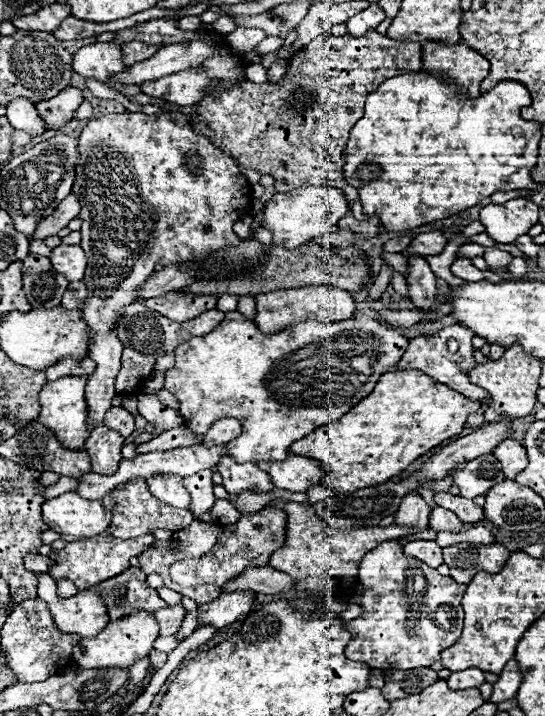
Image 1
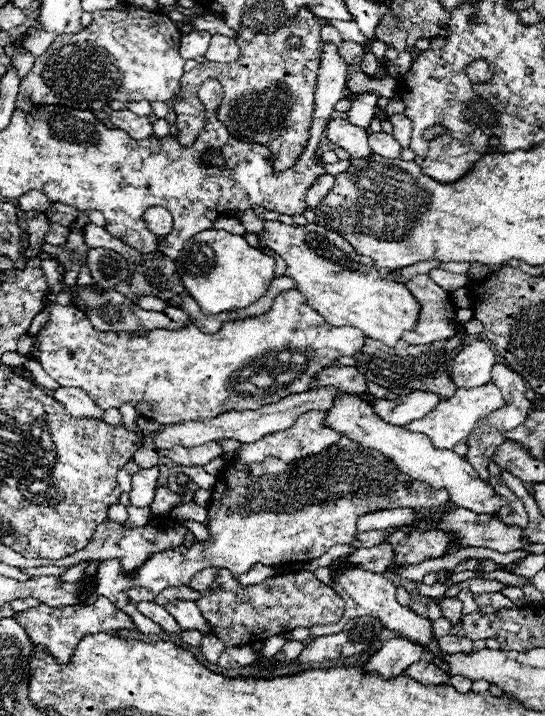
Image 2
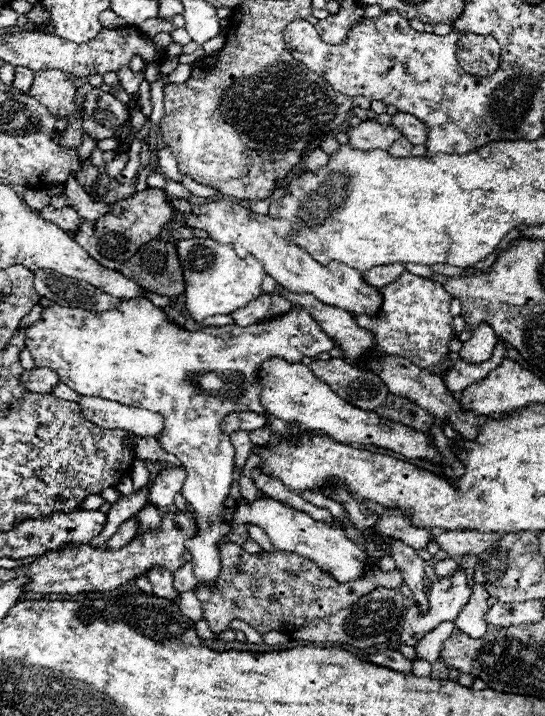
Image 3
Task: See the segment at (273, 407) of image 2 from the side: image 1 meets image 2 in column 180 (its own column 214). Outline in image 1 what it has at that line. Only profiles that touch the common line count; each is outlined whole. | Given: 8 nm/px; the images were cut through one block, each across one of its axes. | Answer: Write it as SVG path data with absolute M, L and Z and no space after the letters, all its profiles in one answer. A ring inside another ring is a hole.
M222 418L210 426L210 430L204 434L202 444L212 448L212 446L222 446L234 440L242 432L242 426L236 418Z

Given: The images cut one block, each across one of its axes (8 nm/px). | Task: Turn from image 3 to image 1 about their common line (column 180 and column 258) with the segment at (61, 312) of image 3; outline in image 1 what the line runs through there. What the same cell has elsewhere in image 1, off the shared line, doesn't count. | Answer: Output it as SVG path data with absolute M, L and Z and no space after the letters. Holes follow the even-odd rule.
M228 312L212 332L206 336L196 336L176 348L176 364L166 372L164 388L178 398L184 424L194 434L204 434L216 420L240 418L242 434L226 444L226 454L238 464L256 464L260 460L278 462L288 456L288 446L292 442L342 418L350 408L354 408L354 404L366 398L374 390L380 376L402 358L406 346L408 338L404 338L400 330L388 328L366 316L344 322L308 320L292 326L290 330L266 336L242 314Z

